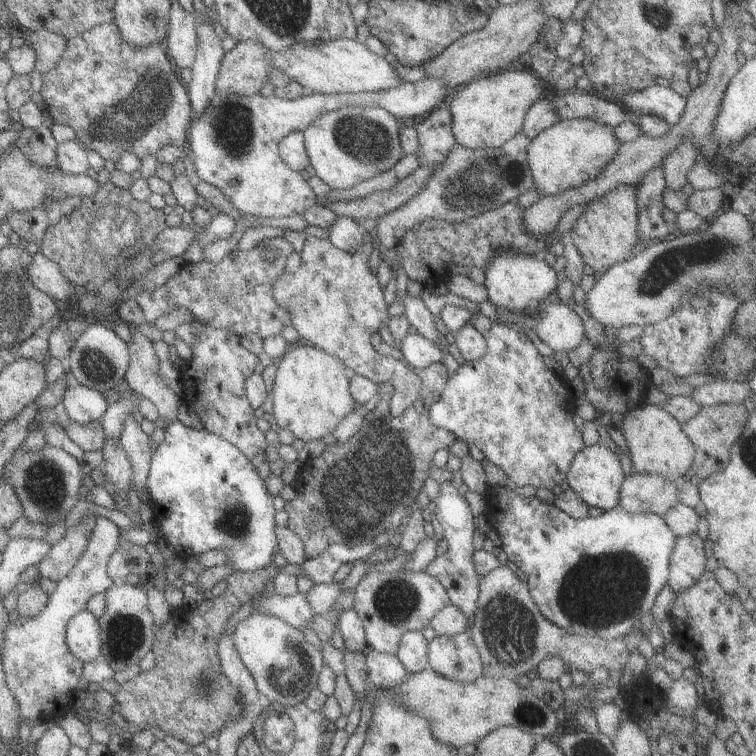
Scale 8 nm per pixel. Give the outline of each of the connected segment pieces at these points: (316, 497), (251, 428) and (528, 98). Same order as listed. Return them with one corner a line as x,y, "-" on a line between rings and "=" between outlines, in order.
436,362
414,371
421,380
421,390
414,407
401,412
399,416
391,416
388,405
394,393
393,387
391,383
381,382
377,387
379,401
372,411
364,414
359,432
353,438
326,445
319,456
303,456
299,476
290,484
296,493
295,498
285,502
283,509
288,514
286,527
301,539
305,558
315,558
330,544
355,546
372,542
384,532
399,530
407,513
414,507
415,497
429,475
433,453
439,449
448,449
456,439
445,428
435,428
427,418
427,408
439,398
443,385
447,382
445,367
441,362
=
195,321
191,322
191,358
184,362
184,367
179,371
184,385
181,400
195,412
203,429
238,448
257,468
266,461
264,450
267,444
263,432
257,428
257,418
244,395
244,380
257,366
257,355
245,350
236,334
201,322
195,324
=
510,67
464,84
461,90
453,92
449,104
455,145
470,149
497,148
518,132
531,140
558,121
551,101
541,97
544,86
534,73

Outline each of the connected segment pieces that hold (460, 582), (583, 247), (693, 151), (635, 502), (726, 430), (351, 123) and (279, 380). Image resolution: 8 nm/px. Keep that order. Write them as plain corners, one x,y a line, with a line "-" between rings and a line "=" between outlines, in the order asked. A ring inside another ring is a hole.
445,481
440,484
439,492
433,500
434,514
443,530
442,537
447,543
447,550
442,556
436,556
422,568
425,574
433,576
445,589
448,594
448,603
459,608
467,616
468,626
471,626
471,618
475,614
475,602
477,602
478,583
480,576
475,572
471,555
473,547
471,546
471,536
473,536
473,516
469,510
469,504
465,502
463,495
457,491
457,486
=
621,185
609,190
583,205
581,216
573,222
568,235
573,246
581,255
584,264
596,274
605,272
612,264
624,261
641,245
637,236
637,206
634,185
=
683,140
671,154
667,154
660,166
666,188
679,190
687,182
687,171
699,158
698,149
687,140
=
631,473
621,483
617,506
625,512
663,516
674,504
679,504
674,481
653,473
=
721,403
711,406
702,406
689,420
681,423
683,434
691,441
694,448
694,457
691,466
682,474
683,480
697,486
700,480
710,474
721,472
729,460
729,451
739,440
743,426
745,426
748,413
743,404
=
342,106
318,116
302,130
313,174
330,189
348,189
389,170
404,154
398,141
400,120
379,107
=
288,343
287,352
275,363
273,383
268,396
271,398
271,415
279,429
291,432
303,442
327,436
337,422
351,411
358,409
348,391
348,372
337,360
308,343

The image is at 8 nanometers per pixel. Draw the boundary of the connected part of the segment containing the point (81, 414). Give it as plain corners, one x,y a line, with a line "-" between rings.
74,381
64,391
62,403
67,418
79,424
96,421
108,405
105,403
104,394

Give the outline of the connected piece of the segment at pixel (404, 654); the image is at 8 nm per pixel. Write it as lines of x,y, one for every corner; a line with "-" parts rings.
421,631
405,632
399,638
395,656
405,668
407,674
413,674
427,668
427,641

